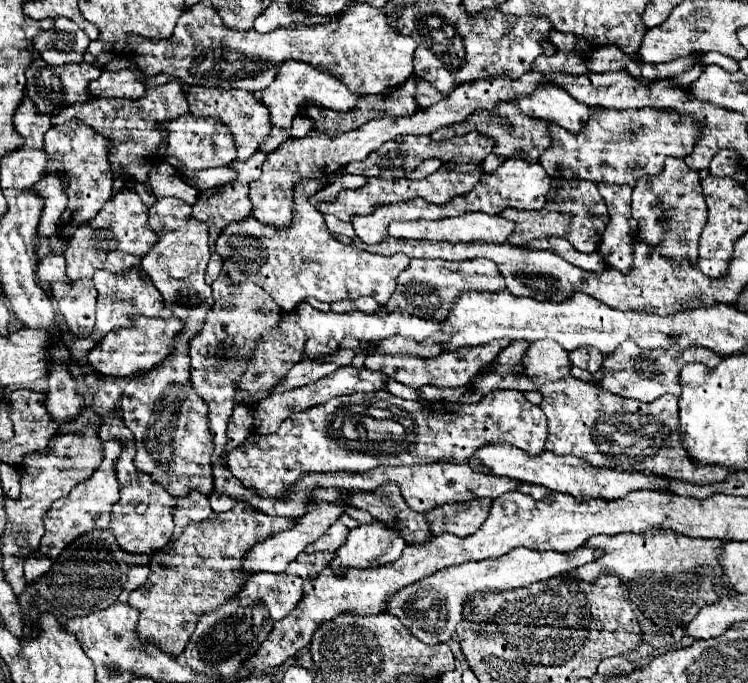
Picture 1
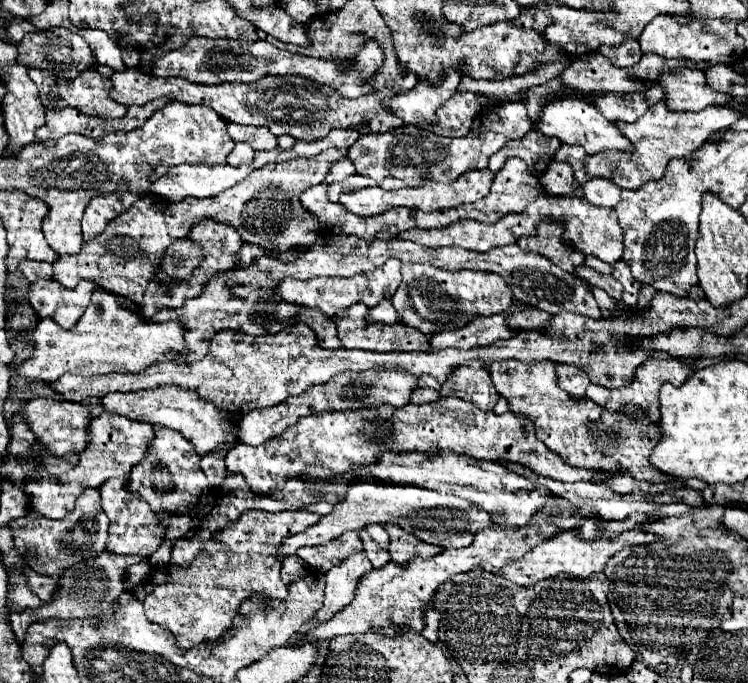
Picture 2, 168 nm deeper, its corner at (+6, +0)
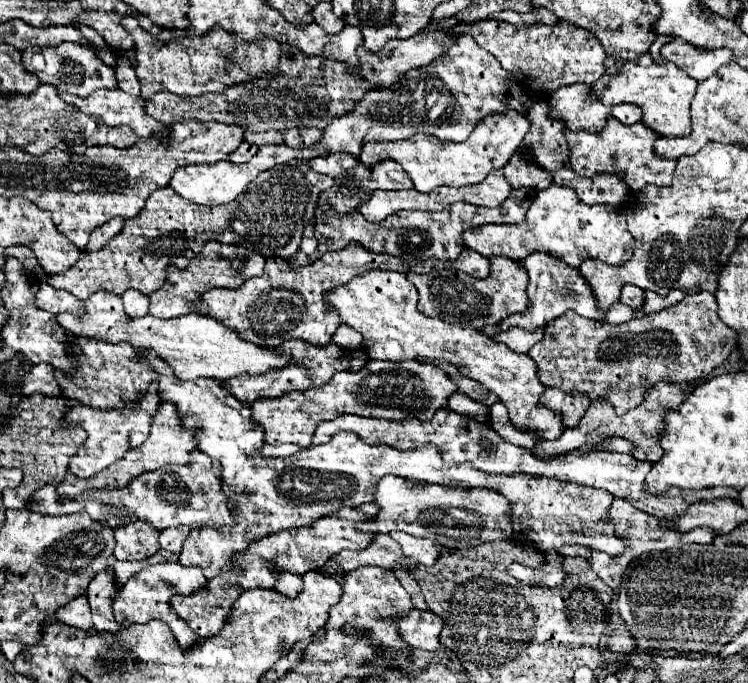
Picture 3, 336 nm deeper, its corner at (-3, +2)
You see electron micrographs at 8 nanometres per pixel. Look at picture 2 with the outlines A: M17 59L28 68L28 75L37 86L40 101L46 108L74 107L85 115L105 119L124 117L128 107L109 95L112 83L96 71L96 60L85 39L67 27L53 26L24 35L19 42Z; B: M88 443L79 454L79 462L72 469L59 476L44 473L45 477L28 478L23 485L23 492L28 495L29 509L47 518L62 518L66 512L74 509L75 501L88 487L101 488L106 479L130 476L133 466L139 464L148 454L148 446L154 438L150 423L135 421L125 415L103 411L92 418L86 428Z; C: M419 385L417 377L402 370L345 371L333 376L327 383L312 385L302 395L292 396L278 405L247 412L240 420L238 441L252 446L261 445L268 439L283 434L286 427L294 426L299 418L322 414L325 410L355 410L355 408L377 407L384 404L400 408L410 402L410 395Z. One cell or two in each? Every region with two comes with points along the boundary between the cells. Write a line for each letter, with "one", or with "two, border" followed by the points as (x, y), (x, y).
A: two, border (95, 66), (87, 66), (70, 78), (60, 77), (37, 67), (28, 68)
B: one
C: one

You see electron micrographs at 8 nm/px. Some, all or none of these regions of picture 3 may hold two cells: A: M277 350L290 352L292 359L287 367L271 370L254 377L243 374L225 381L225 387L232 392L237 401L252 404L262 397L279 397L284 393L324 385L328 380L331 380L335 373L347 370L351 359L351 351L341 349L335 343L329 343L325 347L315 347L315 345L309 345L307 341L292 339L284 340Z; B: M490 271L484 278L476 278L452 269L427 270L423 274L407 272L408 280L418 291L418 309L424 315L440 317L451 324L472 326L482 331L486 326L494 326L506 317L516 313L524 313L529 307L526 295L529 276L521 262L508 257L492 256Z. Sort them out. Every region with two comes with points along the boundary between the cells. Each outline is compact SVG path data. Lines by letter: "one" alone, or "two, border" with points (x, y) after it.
A: one
B: one

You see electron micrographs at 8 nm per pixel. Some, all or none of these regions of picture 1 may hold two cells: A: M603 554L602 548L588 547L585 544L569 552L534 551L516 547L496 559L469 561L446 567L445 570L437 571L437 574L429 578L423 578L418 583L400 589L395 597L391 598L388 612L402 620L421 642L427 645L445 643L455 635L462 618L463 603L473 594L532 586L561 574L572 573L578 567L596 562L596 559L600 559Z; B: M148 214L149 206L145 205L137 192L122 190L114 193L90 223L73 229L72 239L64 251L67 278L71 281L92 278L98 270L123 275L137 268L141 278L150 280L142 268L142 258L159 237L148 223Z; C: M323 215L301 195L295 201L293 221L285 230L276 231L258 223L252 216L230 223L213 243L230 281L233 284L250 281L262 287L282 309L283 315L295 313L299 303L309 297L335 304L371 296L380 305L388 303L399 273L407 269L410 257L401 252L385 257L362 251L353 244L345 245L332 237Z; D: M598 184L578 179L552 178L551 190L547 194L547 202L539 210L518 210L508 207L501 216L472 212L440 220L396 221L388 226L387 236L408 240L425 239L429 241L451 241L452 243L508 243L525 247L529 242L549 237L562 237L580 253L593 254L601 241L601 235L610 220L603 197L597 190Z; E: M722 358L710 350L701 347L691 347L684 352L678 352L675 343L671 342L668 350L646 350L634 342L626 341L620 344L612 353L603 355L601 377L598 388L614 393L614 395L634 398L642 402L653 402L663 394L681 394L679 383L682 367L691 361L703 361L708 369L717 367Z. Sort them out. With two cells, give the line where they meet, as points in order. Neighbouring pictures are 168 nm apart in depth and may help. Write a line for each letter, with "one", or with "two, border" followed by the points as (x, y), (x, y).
A: one
B: one
C: one
D: two, border (501, 216), (507, 218), (513, 225), (513, 229), (507, 238), (508, 240)
E: one

